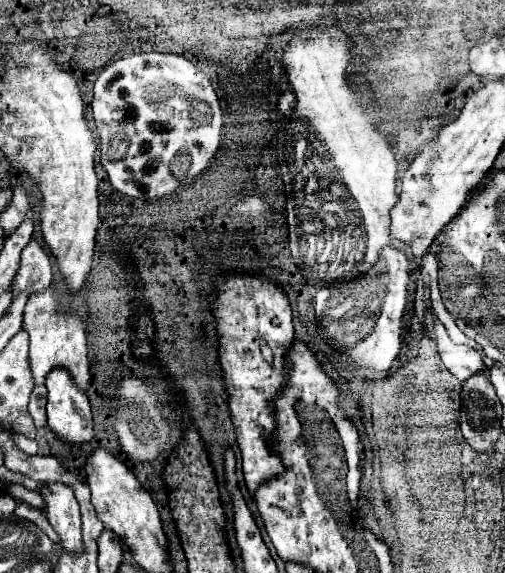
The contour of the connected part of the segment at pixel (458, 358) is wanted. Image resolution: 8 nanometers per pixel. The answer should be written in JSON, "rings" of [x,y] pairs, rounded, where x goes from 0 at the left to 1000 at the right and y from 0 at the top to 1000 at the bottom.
{"rings":[[[863,562],[859,569],[859,579],[855,579],[859,593],[867,597],[867,614],[871,614],[871,625],[879,632],[879,639],[907,660],[907,663],[923,663],[939,653],[962,653],[966,656],[966,642],[958,639],[954,632],[954,621],[927,607],[927,604],[903,604],[887,583],[883,583],[883,572]]]}

